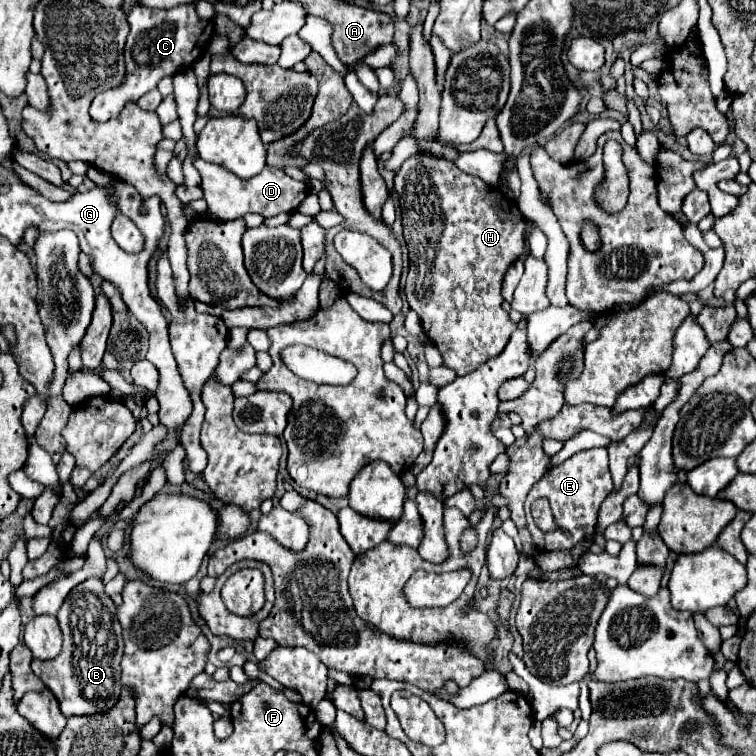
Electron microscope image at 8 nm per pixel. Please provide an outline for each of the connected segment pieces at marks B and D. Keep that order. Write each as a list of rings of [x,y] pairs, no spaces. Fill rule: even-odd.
[[[86,579],[70,591],[68,599],[58,611],[64,643],[58,657],[52,661],[32,661],[32,671],[60,701],[64,717],[94,715],[114,707],[120,695],[120,657],[122,657],[122,629],[116,617],[116,605],[104,593],[100,579]]]
[[[196,159],[194,165],[202,177],[200,187],[204,191],[208,211],[224,221],[244,217],[246,213],[260,213],[262,217],[272,217],[282,211],[290,213],[290,211],[296,211],[300,201],[310,193],[306,183],[296,181],[296,179],[288,177],[282,169],[274,169],[274,167],[264,167],[258,175],[254,175],[250,179],[238,179],[236,175],[232,175],[224,167],[206,163],[202,159]]]

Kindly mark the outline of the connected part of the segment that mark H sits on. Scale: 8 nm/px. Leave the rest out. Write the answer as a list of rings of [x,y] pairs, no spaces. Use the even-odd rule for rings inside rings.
[[[418,151],[414,153],[412,157],[408,157],[400,171],[396,173],[394,177],[394,191],[398,193],[398,199],[400,199],[400,209],[402,209],[402,225],[404,225],[404,239],[406,239],[406,247],[408,247],[408,253],[410,253],[410,271],[408,271],[408,279],[406,279],[406,285],[404,285],[404,295],[406,295],[406,301],[410,305],[410,309],[414,309],[422,321],[422,329],[426,333],[426,337],[438,347],[440,355],[442,355],[442,365],[448,367],[448,369],[454,369],[456,375],[466,375],[470,371],[476,371],[476,367],[480,367],[480,363],[486,363],[488,359],[500,355],[500,351],[504,351],[504,347],[508,345],[508,339],[512,335],[512,331],[516,329],[516,323],[510,321],[508,313],[502,309],[502,295],[500,295],[500,287],[502,287],[502,277],[504,277],[504,271],[508,269],[508,265],[512,261],[516,261],[522,251],[524,251],[524,233],[526,233],[526,225],[524,225],[524,217],[522,213],[518,211],[516,203],[514,201],[504,201],[502,193],[490,185],[486,185],[482,179],[476,179],[464,171],[460,171],[454,163],[446,161],[446,159],[440,159],[440,157],[434,157],[430,151]],[[430,279],[432,281],[438,281],[438,291],[434,293],[434,287],[432,287],[432,295],[430,295]]]

